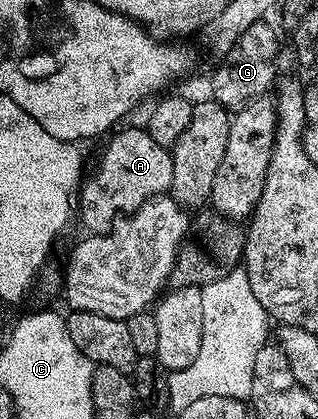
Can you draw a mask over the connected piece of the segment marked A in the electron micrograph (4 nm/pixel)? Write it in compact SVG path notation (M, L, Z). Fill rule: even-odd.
M142 126L127 127L114 135L106 140L107 148L103 151L99 171L86 176L77 197L78 218L79 215L83 218L84 225L88 227L86 230L93 235L106 235L116 217L131 215L156 195L170 192L173 181L170 150L157 145L146 129Z

